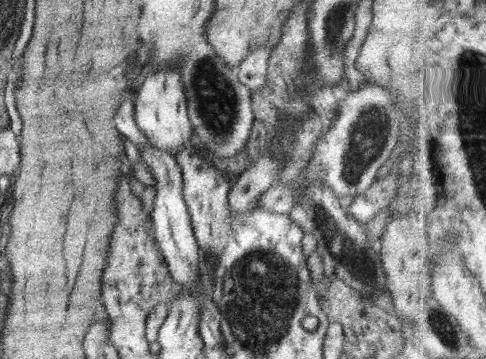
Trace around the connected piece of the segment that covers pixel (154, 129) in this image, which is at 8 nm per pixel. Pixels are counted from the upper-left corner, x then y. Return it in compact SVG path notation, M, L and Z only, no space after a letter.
M153 70L138 89L133 97L137 127L143 132L143 136L147 136L150 146L176 156L182 144L191 139L193 133L187 112L187 96L179 71Z

